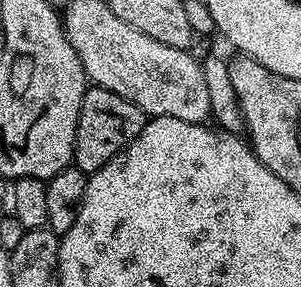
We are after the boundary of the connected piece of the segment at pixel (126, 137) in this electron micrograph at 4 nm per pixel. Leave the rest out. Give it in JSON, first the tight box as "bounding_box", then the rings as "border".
{"bounding_box":[73,86,146,174],"border":[[[89,86],[77,119],[77,141],[73,147],[73,164],[86,174],[98,172],[111,158],[121,155],[125,148],[143,130],[146,115],[139,106],[127,102],[119,94],[106,88]]]}

